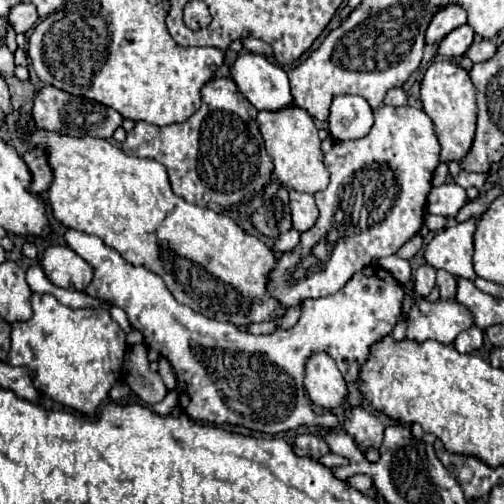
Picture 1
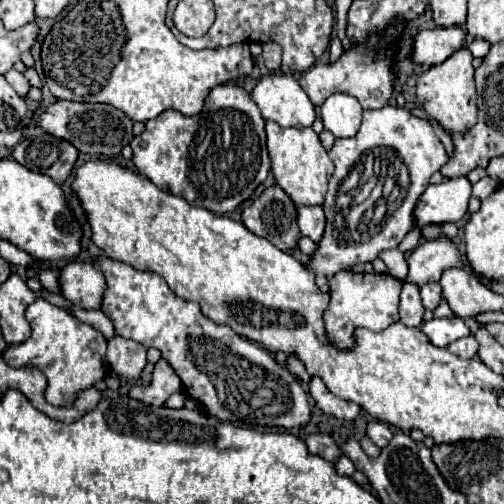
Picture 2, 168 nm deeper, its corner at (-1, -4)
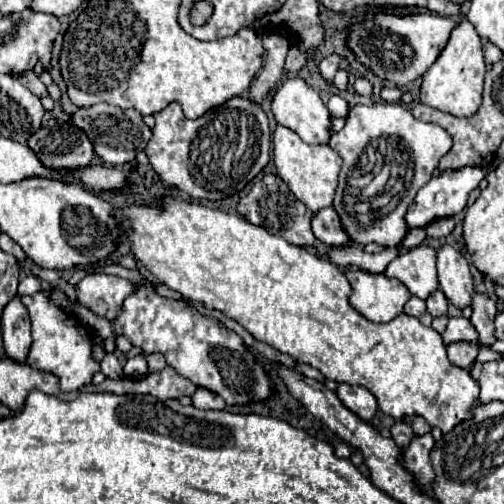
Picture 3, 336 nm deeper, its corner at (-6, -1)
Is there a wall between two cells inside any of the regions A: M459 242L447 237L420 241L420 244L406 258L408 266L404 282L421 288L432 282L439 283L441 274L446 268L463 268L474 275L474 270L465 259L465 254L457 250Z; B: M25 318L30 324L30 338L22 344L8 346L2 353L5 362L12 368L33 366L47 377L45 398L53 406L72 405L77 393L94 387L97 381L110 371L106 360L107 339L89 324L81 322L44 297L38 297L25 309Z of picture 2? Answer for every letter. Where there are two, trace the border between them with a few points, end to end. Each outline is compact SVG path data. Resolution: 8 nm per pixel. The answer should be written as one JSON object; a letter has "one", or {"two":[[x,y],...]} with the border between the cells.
{"A":"one","B":"one"}

